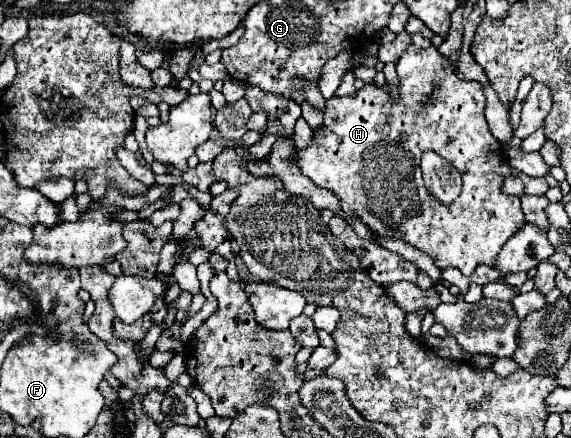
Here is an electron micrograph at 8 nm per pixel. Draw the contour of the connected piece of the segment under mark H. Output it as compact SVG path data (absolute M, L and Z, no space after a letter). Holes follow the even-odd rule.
M410 45L410 47L402 53L402 57L396 61L396 73L398 73L398 95L400 95L396 105L390 103L390 87L388 87L388 83L384 83L382 87L376 85L376 83L366 83L366 85L364 85L362 89L358 89L352 97L332 97L332 99L328 99L328 101L326 101L326 109L324 109L324 127L314 133L314 145L308 147L308 149L302 149L302 151L298 153L298 155L300 155L298 165L300 165L300 169L302 169L302 173L304 173L308 179L312 179L318 187L322 187L322 189L328 187L330 191L336 193L336 197L338 197L338 201L340 201L342 215L344 215L344 219L346 219L348 223L352 223L354 219L360 219L360 221L368 227L368 231L372 233L372 237L376 237L376 239L388 239L388 237L392 237L392 239L402 239L402 241L406 241L408 245L412 245L412 247L424 251L424 253L436 263L438 269L456 267L456 269L460 269L464 275L470 275L470 273L472 273L478 265L482 265L482 263L484 263L484 265L492 265L492 263L496 261L496 255L500 253L500 249L506 245L506 241L508 241L516 231L520 231L520 229L524 227L524 223L526 223L526 221L524 221L522 207L520 207L520 197L510 197L510 195L504 195L504 193L500 191L500 181L504 181L506 177L510 177L510 171L514 171L514 169L512 169L510 163L502 157L502 151L498 149L498 147L502 147L502 145L500 145L500 141L498 141L496 137L492 137L492 133L490 133L490 129L488 129L488 123L486 123L486 117L484 117L486 97L484 97L484 93L482 93L482 85L476 83L476 81L462 81L462 79L458 79L458 77L454 75L454 71L452 71L452 63L450 63L444 55L440 55L436 47L418 49L418 47ZM326 131L336 131L328 143L326 143ZM424 151L434 151L434 153L442 155L446 161L454 163L454 167L462 173L464 187L462 187L462 193L458 195L456 201L444 205L444 203L434 201L434 197L428 193L428 189L426 189L426 185L424 185L424 181L422 181L422 173L420 173L420 157L422 157Z

